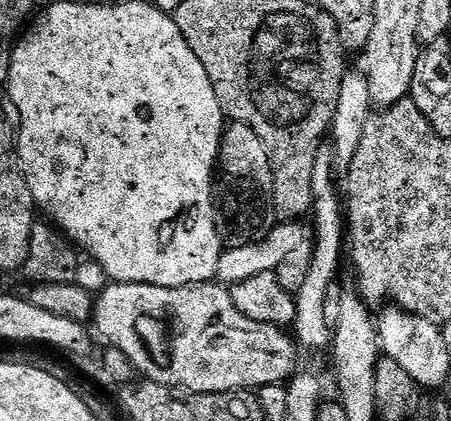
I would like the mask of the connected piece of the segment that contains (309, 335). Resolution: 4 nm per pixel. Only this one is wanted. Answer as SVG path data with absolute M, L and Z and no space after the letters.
M322 148L317 153L313 173L311 219L313 218L313 226L317 229L317 235L312 235L311 238L313 244L311 269L304 280L303 288L299 288L299 292L295 295L297 311L291 325L302 351L321 350L324 346L326 349L331 342L331 328L327 324L327 315L323 313L323 300L327 300L327 292L338 281L337 269L341 266L341 258L343 262L343 206L339 201L338 183L336 186L333 178L335 179L333 155L328 149Z

